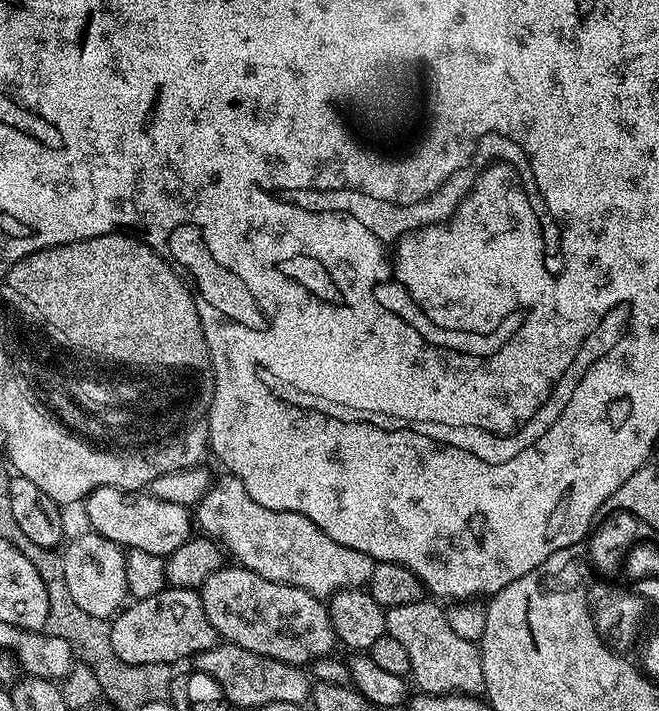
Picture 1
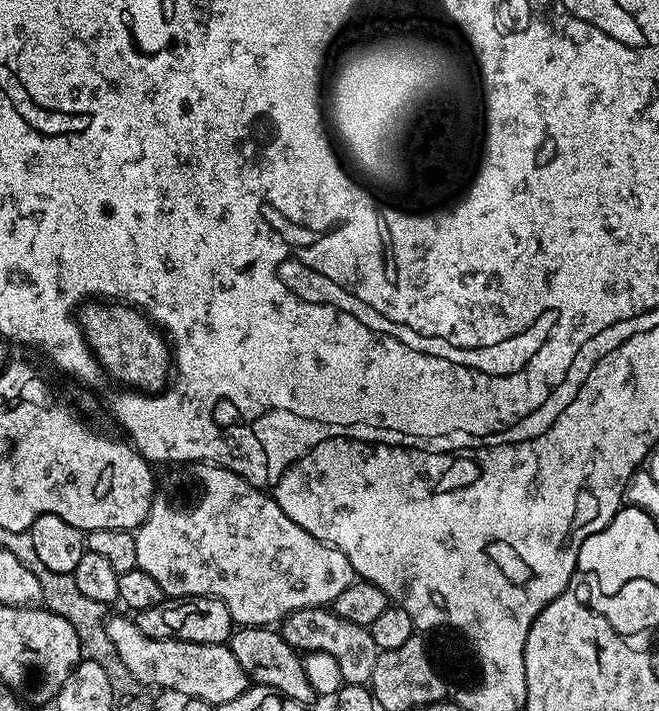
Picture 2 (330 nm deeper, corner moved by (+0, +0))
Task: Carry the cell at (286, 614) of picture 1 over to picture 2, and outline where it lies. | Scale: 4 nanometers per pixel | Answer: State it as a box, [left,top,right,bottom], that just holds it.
[280,608,379,684]

